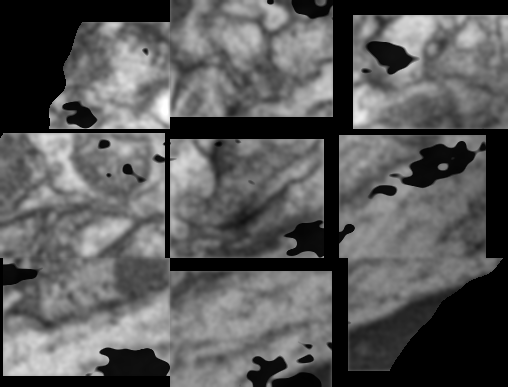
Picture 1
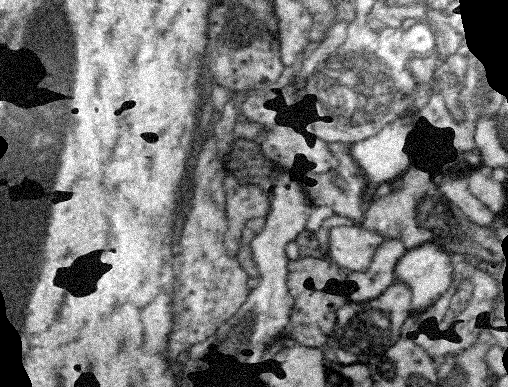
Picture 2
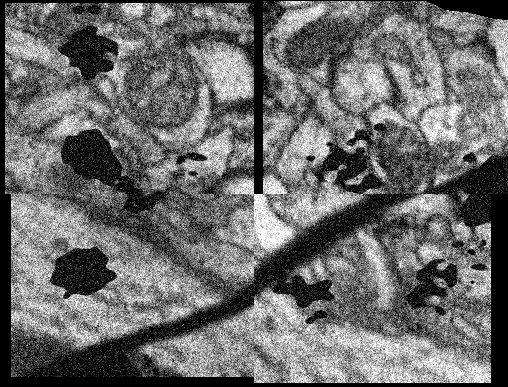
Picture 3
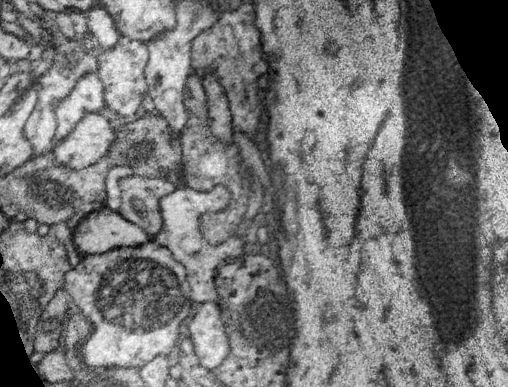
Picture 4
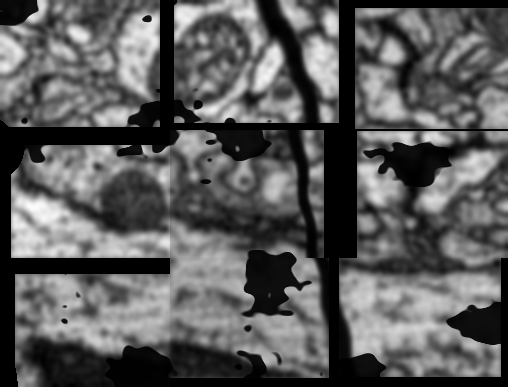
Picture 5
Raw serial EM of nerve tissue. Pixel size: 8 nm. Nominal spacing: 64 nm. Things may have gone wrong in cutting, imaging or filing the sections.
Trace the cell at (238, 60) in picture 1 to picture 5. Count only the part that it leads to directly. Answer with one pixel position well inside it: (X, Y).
(321, 61)

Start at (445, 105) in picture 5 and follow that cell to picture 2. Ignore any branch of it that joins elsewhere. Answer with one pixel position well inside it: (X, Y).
(358, 376)

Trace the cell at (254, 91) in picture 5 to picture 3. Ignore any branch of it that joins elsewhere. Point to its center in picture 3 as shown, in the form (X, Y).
(233, 79)

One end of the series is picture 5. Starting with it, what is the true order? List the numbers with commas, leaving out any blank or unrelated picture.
5, 4, 1, 2, 3

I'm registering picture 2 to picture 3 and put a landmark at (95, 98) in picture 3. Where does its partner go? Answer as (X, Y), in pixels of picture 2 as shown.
(323, 30)

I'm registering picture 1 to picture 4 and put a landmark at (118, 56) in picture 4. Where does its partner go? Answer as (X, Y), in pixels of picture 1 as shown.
(323, 30)

